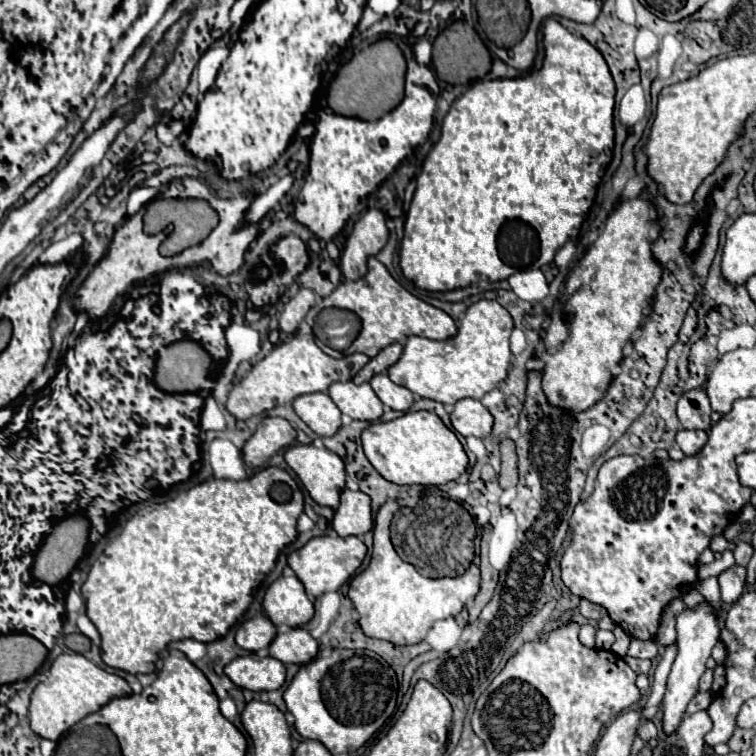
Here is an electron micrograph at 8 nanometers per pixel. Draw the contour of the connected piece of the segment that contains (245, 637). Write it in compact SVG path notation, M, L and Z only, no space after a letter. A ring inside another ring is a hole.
M261 614L251 620L245 620L239 626L239 630L235 634L235 642L243 650L257 652L271 644L271 640L275 638L275 632L277 632L277 628L271 624L271 620Z

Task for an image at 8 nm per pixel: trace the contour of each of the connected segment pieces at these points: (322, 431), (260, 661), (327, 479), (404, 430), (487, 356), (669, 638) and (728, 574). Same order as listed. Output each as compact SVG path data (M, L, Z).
M325 392L297 396L293 410L321 438L333 436L341 426L341 412Z
M255 654L235 658L225 666L225 674L235 686L261 692L261 690L277 690L285 682L285 666L271 658L257 658Z
M313 444L289 446L285 450L285 462L319 506L333 510L339 506L339 494L345 488L345 466L335 452L315 448Z
M405 412L391 422L373 422L361 434L363 450L371 466L393 484L439 486L457 480L467 470L467 454L449 430L433 412Z
M479 300L467 308L465 316L461 318L461 326L453 338L437 342L437 340L429 340L421 336L409 336L401 358L387 370L387 376L395 384L409 388L413 394L441 402L441 404L455 404L457 400L463 400L463 398L479 400L489 390L497 388L507 376L507 370L511 364L511 352L509 352L511 328L513 328L511 316L503 306L499 306L495 300Z
M675 598L673 602L669 602L669 606L663 610L663 616L661 616L661 626L659 626L659 632L655 636L655 642L661 644L661 646L671 646L677 638L677 632L675 632L675 616L682 612L685 608L685 604L682 598Z
M731 566L729 570L721 572L717 578L719 578L719 586L721 586L721 600L727 602L727 604L733 604L741 594L743 594L743 588L745 588L745 574L747 570L743 566Z

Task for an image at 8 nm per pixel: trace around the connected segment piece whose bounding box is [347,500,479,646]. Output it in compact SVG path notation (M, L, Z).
M387 500L377 516L373 526L373 554L369 566L361 570L349 582L349 600L359 612L359 626L365 636L393 642L395 646L419 644L429 628L443 618L457 616L467 600L473 600L479 592L479 560L473 560L473 566L463 576L457 578L425 578L413 566L403 562L393 550L389 540L389 522L397 512L399 502Z

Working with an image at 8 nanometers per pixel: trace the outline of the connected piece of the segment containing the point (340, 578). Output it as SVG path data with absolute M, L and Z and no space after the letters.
M331 529L322 536L311 538L303 548L291 552L287 556L287 562L289 562L291 570L297 574L297 578L303 582L305 592L311 598L317 598L317 596L321 596L325 592L339 590L355 574L355 570L363 564L365 556L367 556L367 548L357 536L341 538Z

